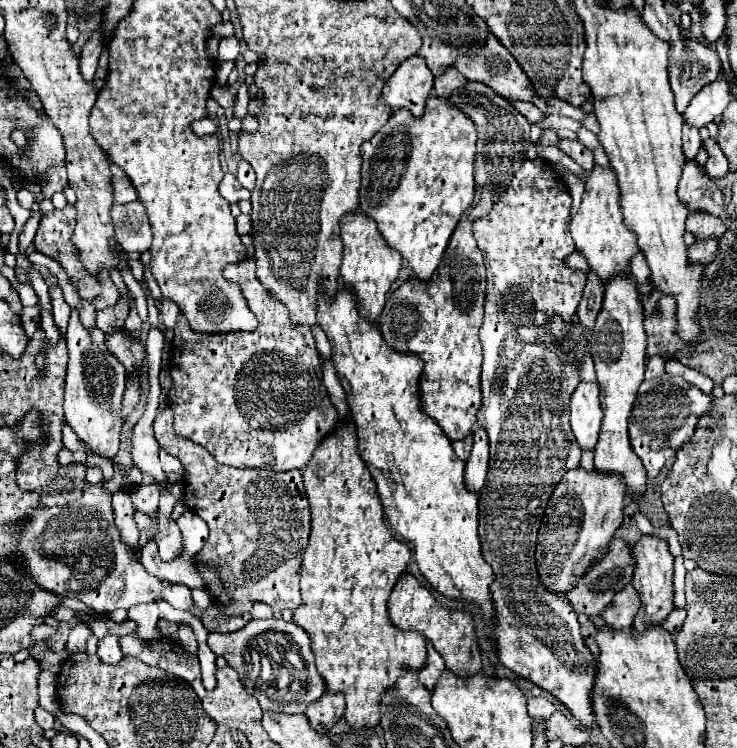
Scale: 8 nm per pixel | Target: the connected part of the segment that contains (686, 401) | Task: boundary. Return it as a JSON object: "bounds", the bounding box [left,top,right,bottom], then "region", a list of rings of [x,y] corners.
{"bounds":[628,374,712,480],"region":[[[662,374],[660,378],[644,380],[640,384],[640,390],[630,414],[628,432],[630,432],[630,444],[638,454],[638,458],[642,460],[650,480],[656,478],[662,466],[676,456],[676,452],[682,448],[682,444],[686,444],[686,440],[690,440],[690,436],[694,434],[698,416],[706,412],[706,408],[710,408],[710,398],[712,396],[706,396],[704,392],[700,392],[696,386],[682,380],[680,376],[676,380],[670,374]]]}

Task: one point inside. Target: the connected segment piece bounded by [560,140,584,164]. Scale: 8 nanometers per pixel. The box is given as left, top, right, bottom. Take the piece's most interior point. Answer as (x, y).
(572, 149)

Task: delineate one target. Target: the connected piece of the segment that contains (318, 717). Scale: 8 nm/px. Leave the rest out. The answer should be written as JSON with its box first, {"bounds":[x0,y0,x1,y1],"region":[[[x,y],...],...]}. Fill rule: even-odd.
{"bounds":[306,692,344,730],"region":[[[324,692],[322,698],[312,702],[306,710],[310,726],[316,730],[320,730],[320,726],[332,728],[342,714],[344,714],[344,694],[342,692],[336,692],[336,694]]]}

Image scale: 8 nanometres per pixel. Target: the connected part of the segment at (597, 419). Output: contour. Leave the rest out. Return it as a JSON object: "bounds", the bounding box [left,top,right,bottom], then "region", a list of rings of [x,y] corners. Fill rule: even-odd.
{"bounds":[570,382,602,448],"region":[[[598,382],[578,384],[570,400],[570,424],[580,448],[594,448],[602,424]]]}

